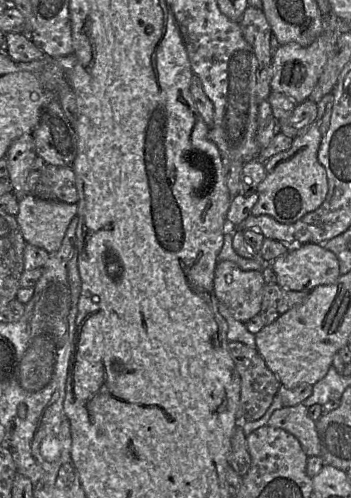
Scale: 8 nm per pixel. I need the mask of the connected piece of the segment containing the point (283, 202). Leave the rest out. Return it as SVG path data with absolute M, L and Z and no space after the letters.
M315 121L293 138L287 150L264 163L265 178L256 189L258 200L251 209L251 215L269 215L278 222L291 224L316 210L324 202L328 192L328 179L324 166L318 160L321 140L319 121Z

